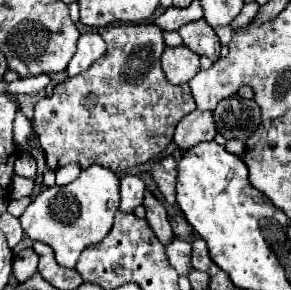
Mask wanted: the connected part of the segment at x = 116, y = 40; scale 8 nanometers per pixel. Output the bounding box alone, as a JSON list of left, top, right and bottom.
[32,25,196,171]

